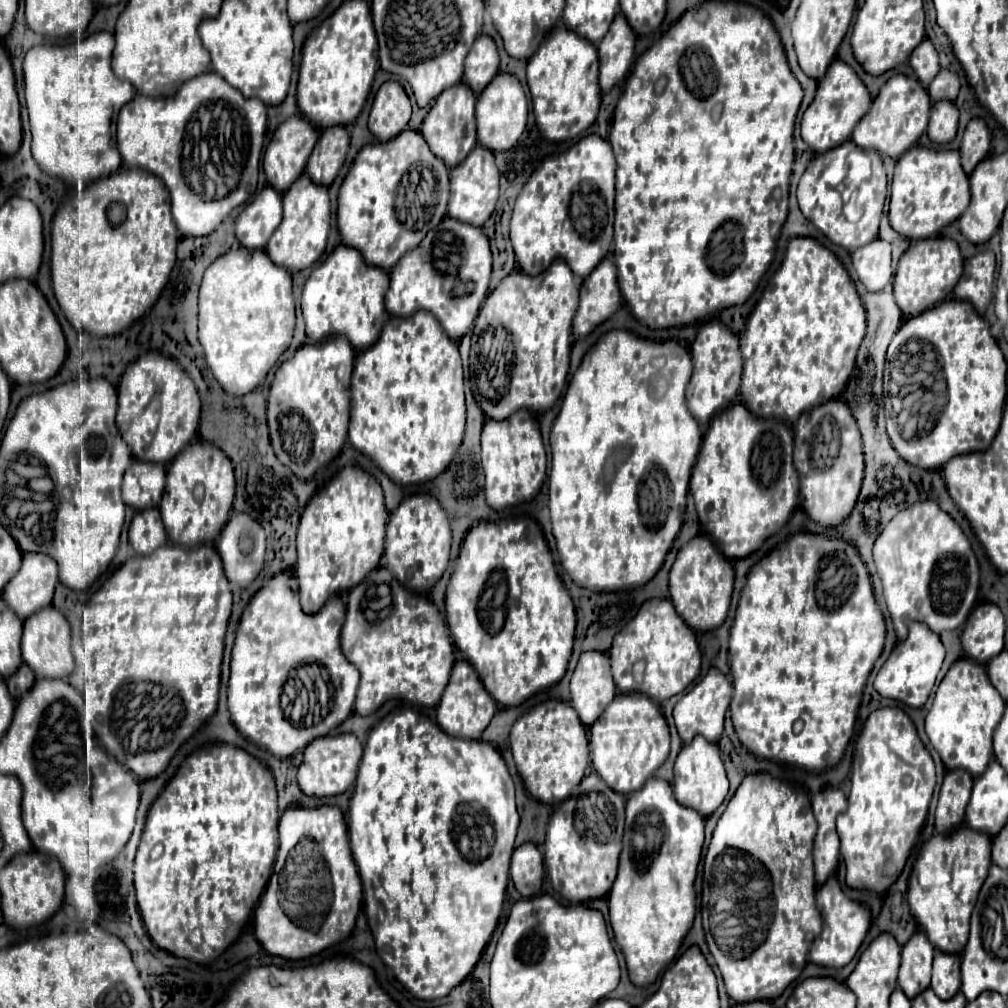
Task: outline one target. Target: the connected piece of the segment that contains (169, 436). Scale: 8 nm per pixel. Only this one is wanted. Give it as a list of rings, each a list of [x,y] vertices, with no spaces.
[[[159,352],[143,354],[137,362],[129,364],[117,392],[117,428],[135,458],[155,464],[161,462],[167,466],[197,438],[199,394],[193,380],[175,360],[165,358]]]

